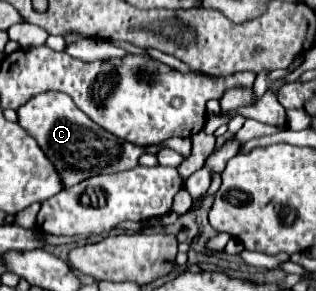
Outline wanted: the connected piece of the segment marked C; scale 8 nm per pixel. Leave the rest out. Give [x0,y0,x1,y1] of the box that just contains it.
[18,92,146,188]

